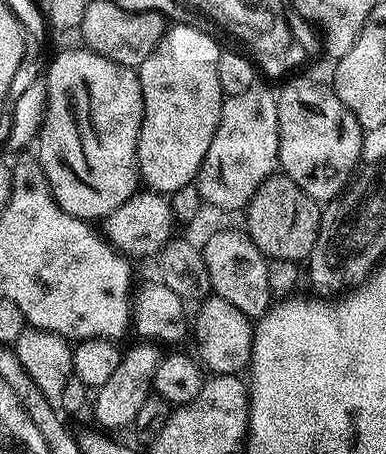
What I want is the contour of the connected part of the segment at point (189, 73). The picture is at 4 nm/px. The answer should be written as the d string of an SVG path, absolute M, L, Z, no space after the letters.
M172 25L165 30L162 41L150 53L146 62L138 68L142 93L144 94L144 116L136 146L136 165L139 178L147 190L170 197L178 189L189 186L199 176L210 141L218 129L220 110L225 101L224 90L218 81L218 57L222 50L204 31L196 27Z

